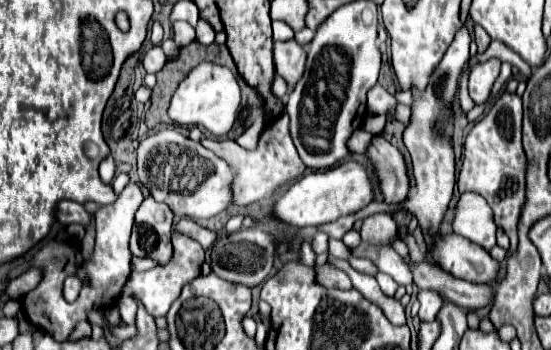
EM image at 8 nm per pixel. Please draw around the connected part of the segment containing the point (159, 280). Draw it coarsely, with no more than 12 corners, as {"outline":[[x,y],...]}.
{"outline":[[173,232],[173,260],[133,272],[123,296],[165,316],[181,288],[199,276],[205,250]]}

